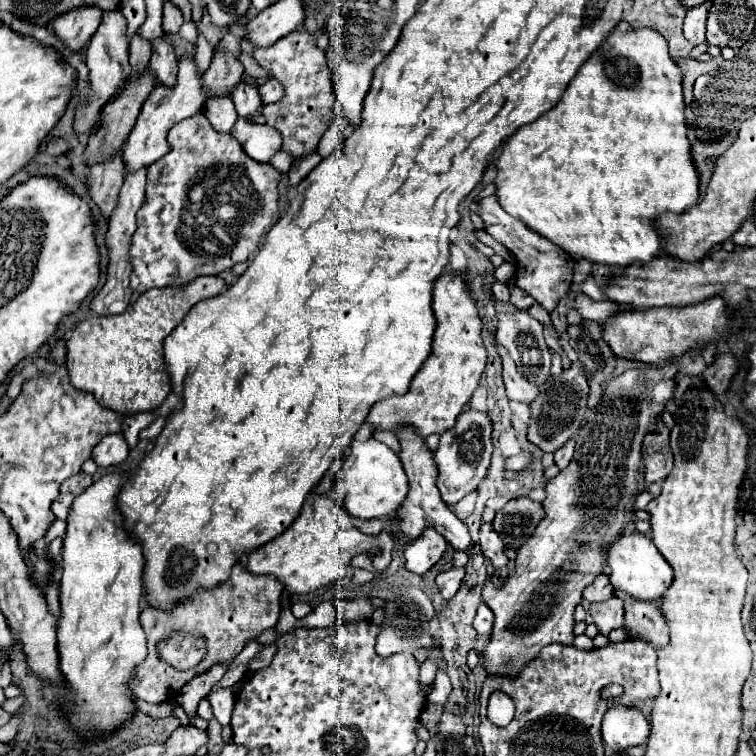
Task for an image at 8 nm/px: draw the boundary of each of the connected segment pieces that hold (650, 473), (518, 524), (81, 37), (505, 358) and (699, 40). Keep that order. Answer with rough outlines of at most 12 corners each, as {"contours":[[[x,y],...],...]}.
{"contours":[[[669,430],[643,440],[645,482],[665,480],[673,468]],[[513,498],[495,514],[493,530],[517,550],[543,518],[543,506]],[[75,8],[51,28],[67,48],[83,52],[99,28],[99,8]],[[497,340],[503,384],[509,400],[525,404],[539,394],[535,384],[517,372],[509,352]],[[705,2],[685,14],[683,36],[699,46],[705,42]]]}

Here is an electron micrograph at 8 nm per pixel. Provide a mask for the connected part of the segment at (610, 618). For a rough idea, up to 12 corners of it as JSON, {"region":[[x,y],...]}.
{"region":[[613,596],[589,608],[601,634],[623,624],[623,600]]}

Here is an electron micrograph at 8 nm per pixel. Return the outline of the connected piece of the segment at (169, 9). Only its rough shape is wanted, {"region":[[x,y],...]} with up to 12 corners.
{"region":[[165,2],[163,32],[173,36],[183,24],[183,14],[173,2]]}

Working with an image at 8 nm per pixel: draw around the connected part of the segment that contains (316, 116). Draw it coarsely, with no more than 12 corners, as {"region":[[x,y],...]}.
{"region":[[295,30],[253,58],[285,88],[263,106],[293,158],[315,152],[335,96],[325,50]]}

